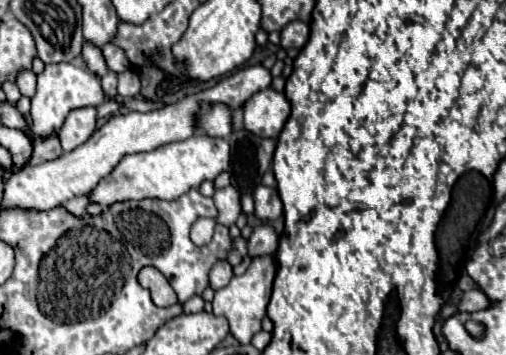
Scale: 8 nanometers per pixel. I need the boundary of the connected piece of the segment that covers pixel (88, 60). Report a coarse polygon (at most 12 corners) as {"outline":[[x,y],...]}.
{"outline":[[85,43],[81,55],[85,67],[103,77],[107,63],[101,49]]}

